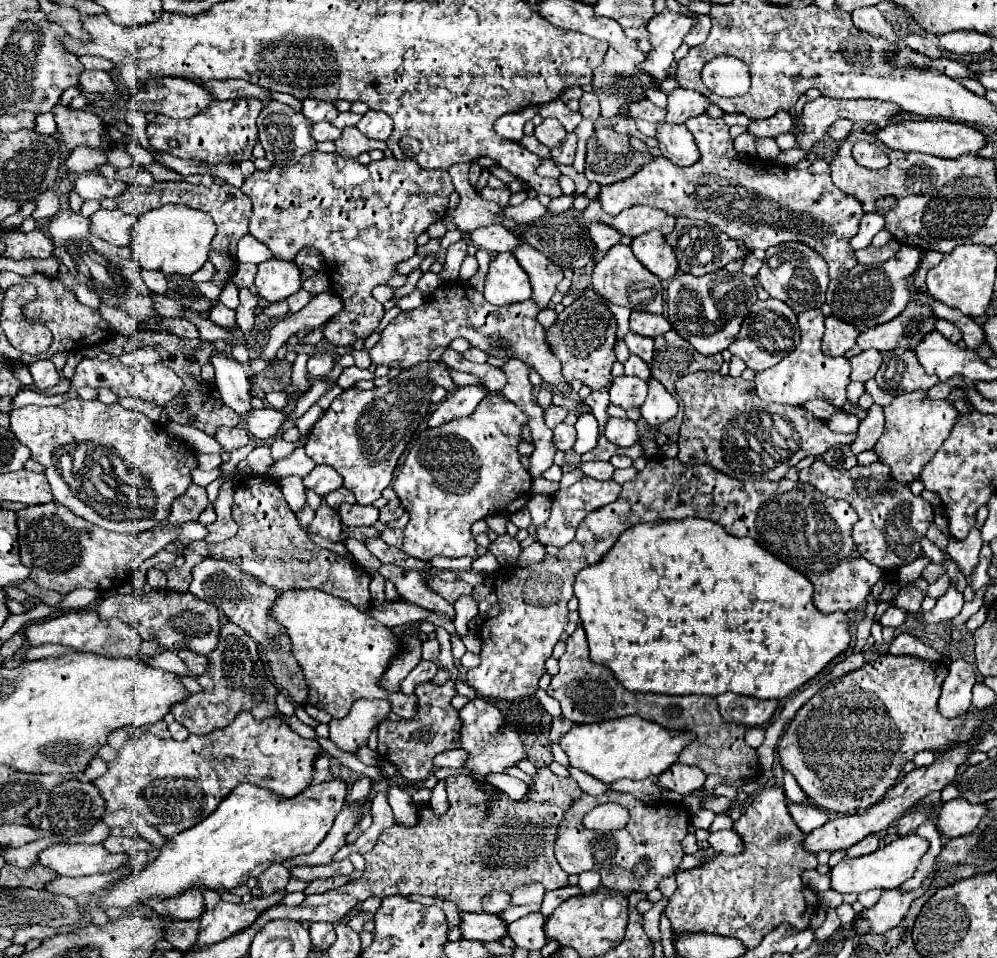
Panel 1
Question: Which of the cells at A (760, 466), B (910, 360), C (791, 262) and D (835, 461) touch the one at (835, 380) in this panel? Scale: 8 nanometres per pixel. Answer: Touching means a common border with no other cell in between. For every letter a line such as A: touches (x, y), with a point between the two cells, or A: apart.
A: touches (772, 402)
B: apart
C: touches (807, 310)
D: apart

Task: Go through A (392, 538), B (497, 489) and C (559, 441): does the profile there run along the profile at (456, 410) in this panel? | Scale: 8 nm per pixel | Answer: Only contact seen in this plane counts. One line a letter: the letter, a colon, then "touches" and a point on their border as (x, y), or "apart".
A: apart
B: touches (460, 417)
C: apart

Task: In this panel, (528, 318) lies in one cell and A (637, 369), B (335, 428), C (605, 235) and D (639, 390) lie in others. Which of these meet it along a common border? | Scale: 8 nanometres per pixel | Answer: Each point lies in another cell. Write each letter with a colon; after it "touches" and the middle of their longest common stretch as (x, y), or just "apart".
A: apart
B: touches (415, 364)
C: apart
D: apart

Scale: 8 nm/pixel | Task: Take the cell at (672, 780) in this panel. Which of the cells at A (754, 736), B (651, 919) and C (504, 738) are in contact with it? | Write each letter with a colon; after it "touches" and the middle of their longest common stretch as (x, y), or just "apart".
A: apart
B: apart
C: apart

